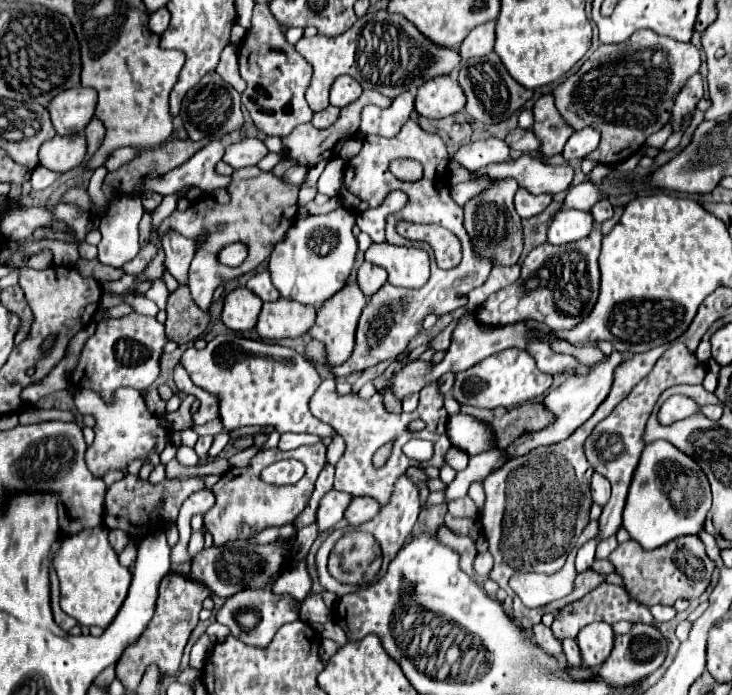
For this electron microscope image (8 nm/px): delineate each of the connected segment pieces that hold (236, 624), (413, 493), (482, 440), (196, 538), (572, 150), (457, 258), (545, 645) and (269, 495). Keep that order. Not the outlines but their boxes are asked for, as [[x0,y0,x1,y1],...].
[[216,580,298,648],[360,476,420,570],[446,414,496,456],[188,532,204,556],[564,128,600,160],[398,222,462,269],[532,624,562,656],[204,442,326,546]]

